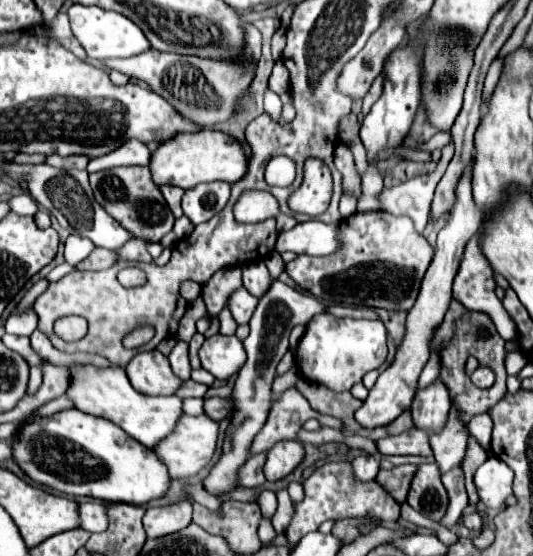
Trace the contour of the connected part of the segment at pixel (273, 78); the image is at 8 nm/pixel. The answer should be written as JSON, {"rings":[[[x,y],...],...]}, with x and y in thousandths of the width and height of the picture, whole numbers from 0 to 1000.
{"rings":[[[531,110],[516,112],[503,144],[503,155],[522,171],[527,171],[542,162],[542,128],[531,115]]]}

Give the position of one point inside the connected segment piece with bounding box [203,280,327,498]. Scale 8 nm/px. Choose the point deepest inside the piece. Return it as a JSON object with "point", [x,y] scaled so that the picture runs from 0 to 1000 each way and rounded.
{"point":[529,552]}

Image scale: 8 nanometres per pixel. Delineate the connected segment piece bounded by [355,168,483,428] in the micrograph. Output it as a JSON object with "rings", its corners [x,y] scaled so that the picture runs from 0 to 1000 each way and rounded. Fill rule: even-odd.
{"rings":[[[876,302],[876,313],[869,313],[869,324],[861,327],[854,374],[846,378],[839,406],[820,424],[816,460],[812,460],[812,471],[809,471],[809,478],[805,478],[805,486],[794,500],[782,543],[764,561],[756,615],[745,622],[737,651],[715,669],[704,694],[692,701],[692,712],[681,723],[681,730],[666,741],[670,759],[681,763],[685,770],[707,770],[707,766],[722,766],[722,763],[737,759],[752,741],[767,737],[771,719],[782,705],[786,673],[805,647],[805,615],[809,615],[824,579],[831,576],[831,568],[842,554],[842,543],[846,543],[846,514],[850,514],[850,500],[857,493],[857,482],[861,482],[861,471],[865,471],[865,460],[869,460],[869,446],[880,435],[880,428],[895,421],[895,414],[902,406],[902,396],[906,396],[902,378],[895,374],[895,367],[887,363],[887,353],[884,353],[880,317],[884,317],[884,302]]]}

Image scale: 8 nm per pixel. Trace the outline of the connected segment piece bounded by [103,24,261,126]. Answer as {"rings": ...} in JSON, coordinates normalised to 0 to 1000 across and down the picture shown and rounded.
{"rings":[[[460,43],[460,79],[456,79],[456,115],[441,108],[388,108],[370,101],[336,101],[298,94],[280,86],[261,101],[246,101],[235,108],[197,108],[193,115],[208,126],[223,126],[246,144],[268,144],[280,151],[287,165],[310,176],[347,216],[362,216],[366,223],[396,227],[407,219],[422,219],[441,209],[445,183],[463,169],[475,140],[478,140],[478,115],[490,101],[490,58],[475,43]]]}

